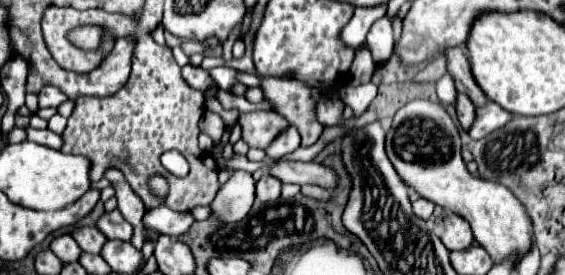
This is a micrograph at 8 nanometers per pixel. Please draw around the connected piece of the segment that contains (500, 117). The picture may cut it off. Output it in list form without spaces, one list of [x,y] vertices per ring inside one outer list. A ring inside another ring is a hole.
[[[489,101],[481,107],[477,107],[475,121],[469,129],[469,137],[471,139],[483,139],[485,135],[489,135],[489,131],[495,131],[497,127],[503,127],[509,119],[511,119],[511,115],[503,107],[497,107],[497,103]]]

